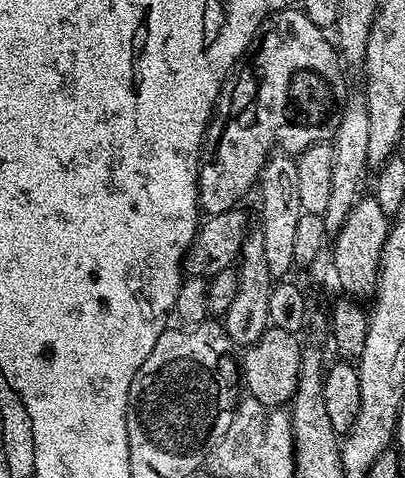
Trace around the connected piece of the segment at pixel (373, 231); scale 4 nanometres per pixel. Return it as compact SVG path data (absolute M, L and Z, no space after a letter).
M373 197L360 198L345 217L345 223L341 225L329 247L332 263L339 278L338 286L344 288L344 292L355 297L370 296L374 292L375 284L379 281L379 258L387 240L388 230L389 216L383 212L381 205Z

